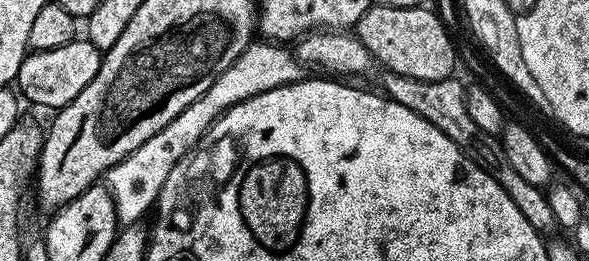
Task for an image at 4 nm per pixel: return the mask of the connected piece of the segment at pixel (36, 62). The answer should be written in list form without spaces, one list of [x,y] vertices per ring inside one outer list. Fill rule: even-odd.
[[[76,38],[61,46],[57,50],[44,52],[28,51],[21,62],[21,70],[17,77],[18,91],[24,101],[32,100],[43,108],[58,110],[65,107],[71,100],[81,94],[87,83],[95,76],[97,60],[91,55],[96,55],[97,49],[90,40]],[[23,91],[23,92],[22,92]],[[27,99],[27,100],[26,100]]]

